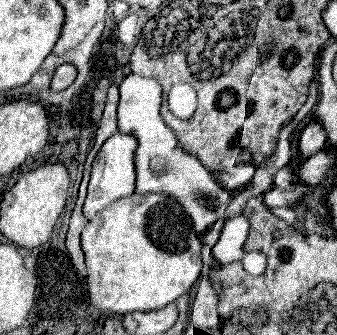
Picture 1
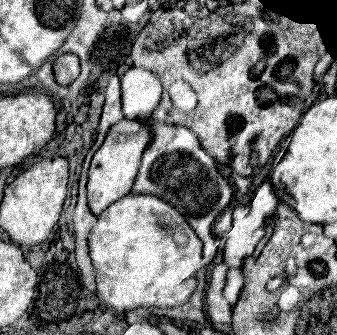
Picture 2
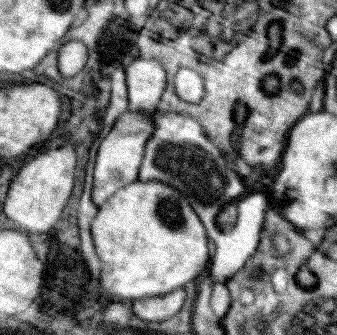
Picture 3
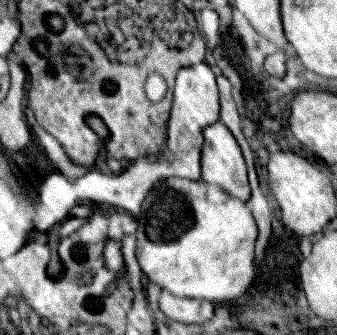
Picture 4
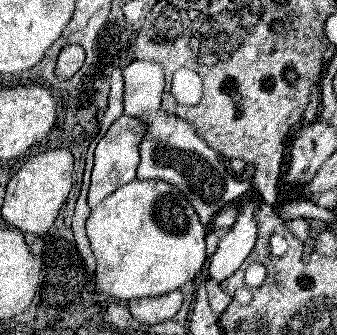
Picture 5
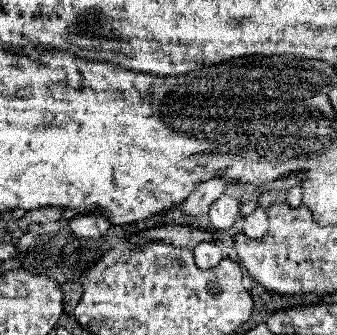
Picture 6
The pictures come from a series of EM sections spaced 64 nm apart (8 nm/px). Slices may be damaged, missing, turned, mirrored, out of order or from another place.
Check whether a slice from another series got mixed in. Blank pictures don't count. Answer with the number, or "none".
6

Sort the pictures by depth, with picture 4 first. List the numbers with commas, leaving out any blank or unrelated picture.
4, 1, 5, 3, 2

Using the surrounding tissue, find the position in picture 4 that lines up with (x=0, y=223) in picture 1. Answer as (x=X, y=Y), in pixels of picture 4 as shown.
(x=334, y=210)

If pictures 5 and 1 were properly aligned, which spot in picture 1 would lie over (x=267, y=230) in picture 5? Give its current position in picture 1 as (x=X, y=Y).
(x=269, y=217)

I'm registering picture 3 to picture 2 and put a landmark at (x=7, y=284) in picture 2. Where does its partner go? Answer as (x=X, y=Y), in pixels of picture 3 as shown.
(x=16, y=272)

